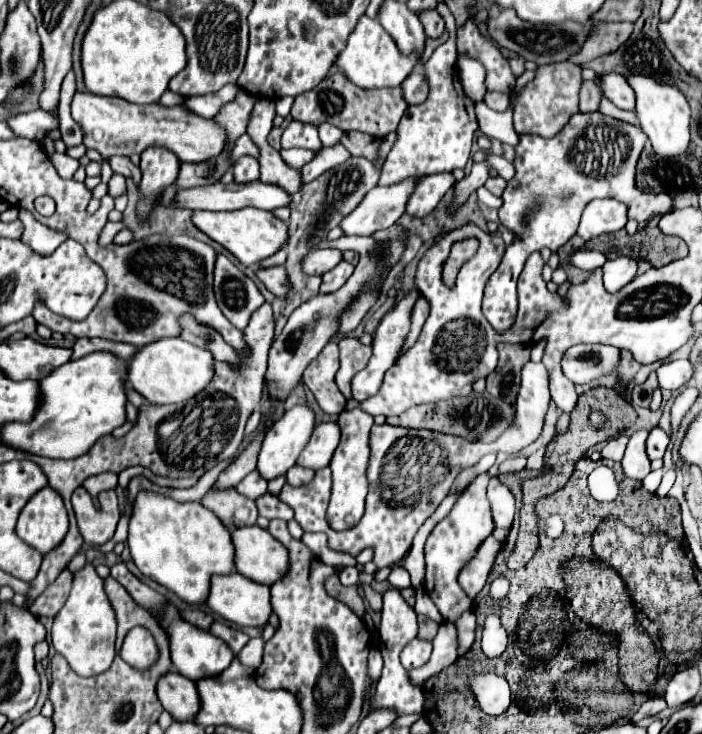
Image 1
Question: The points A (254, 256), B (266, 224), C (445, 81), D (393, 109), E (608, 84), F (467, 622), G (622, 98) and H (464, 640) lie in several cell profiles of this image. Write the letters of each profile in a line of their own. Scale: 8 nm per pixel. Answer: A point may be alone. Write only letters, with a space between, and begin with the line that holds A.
A B
C
D
E G
F H

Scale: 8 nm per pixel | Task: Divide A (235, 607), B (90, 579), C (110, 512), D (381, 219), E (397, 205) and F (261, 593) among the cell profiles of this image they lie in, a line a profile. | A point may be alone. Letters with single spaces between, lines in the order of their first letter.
A F
B
C
D E

